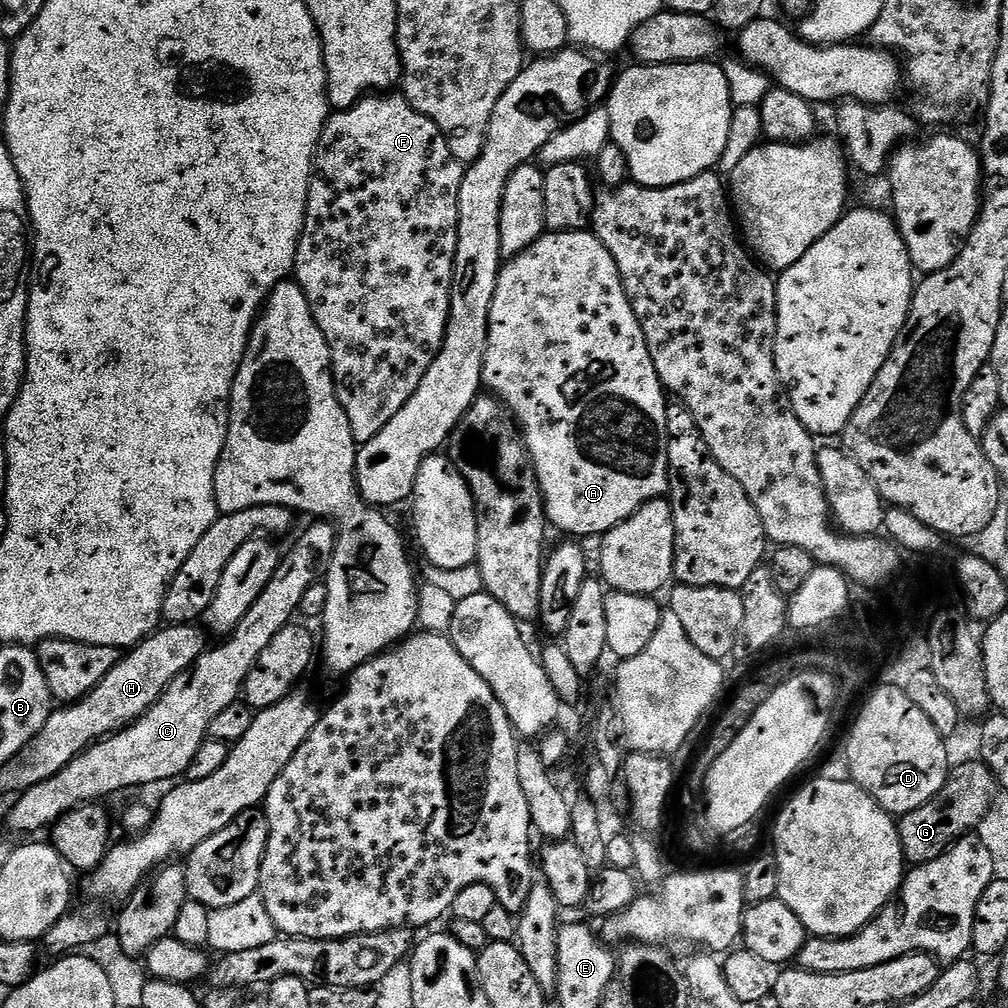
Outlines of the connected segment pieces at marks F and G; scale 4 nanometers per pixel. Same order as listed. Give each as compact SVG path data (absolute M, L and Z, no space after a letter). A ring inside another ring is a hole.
M369 94L354 106L333 111L324 124L316 147L316 157L312 160L312 181L308 187L304 229L300 241L296 243L294 280L306 294L306 302L310 302L310 314L314 314L314 322L318 322L318 330L322 330L332 351L332 381L336 383L338 402L342 410L346 410L346 418L350 418L350 434L354 434L357 445L370 442L370 438L374 438L374 434L378 434L378 430L382 430L382 426L386 426L386 422L390 422L390 418L394 418L394 414L398 414L398 410L410 402L414 390L418 390L422 378L426 378L426 370L430 370L434 358L438 358L442 350L456 265L460 225L458 198L465 171L465 165L460 164L454 154L450 154L450 146L442 130L438 130L430 118L411 108L400 94Z
M973 758L957 768L955 765L948 773L948 781L933 800L926 802L926 806L918 806L918 810L910 810L905 816L899 817L898 827L905 861L912 866L934 862L934 858L948 851L957 840L975 833L986 818L997 791L994 774L983 760Z

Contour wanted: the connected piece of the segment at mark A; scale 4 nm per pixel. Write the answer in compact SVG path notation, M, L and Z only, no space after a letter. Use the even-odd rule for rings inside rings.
M591 230L548 232L534 241L525 252L511 257L501 267L494 302L490 306L483 387L508 407L512 417L519 424L524 437L524 445L528 447L528 453L540 483L540 494L544 497L544 515L548 517L549 525L553 529L557 528L558 531L565 532L565 537L603 537L604 533L634 515L646 502L659 500L669 491L668 455L666 454L668 445L666 410L669 401L664 400L666 389L654 370L654 362L650 358L650 350L646 346L642 326L624 292L618 266L610 250L602 246L595 232Z

